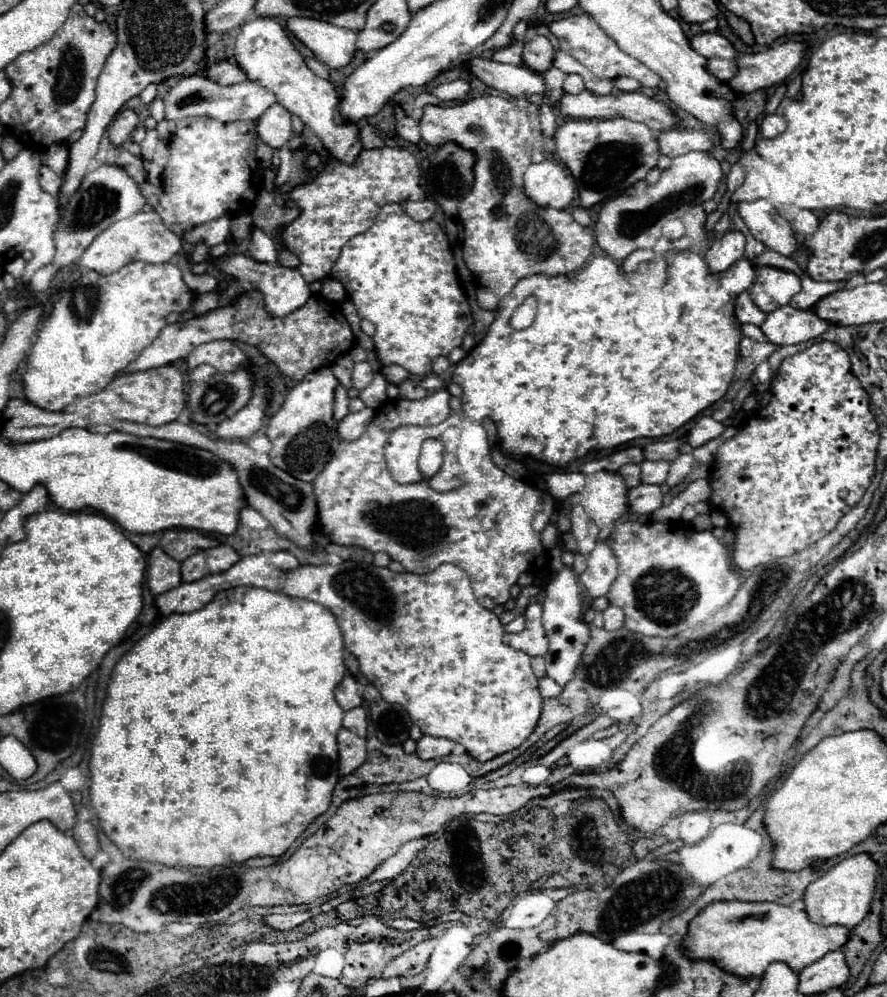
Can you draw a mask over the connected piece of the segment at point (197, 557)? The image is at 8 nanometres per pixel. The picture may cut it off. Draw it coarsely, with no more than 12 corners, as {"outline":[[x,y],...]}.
{"outline":[[228,544],[198,550],[182,562],[182,580],[228,570],[238,552]]}

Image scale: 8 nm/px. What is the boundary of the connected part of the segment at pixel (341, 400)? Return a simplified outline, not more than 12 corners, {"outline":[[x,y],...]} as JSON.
{"outline":[[336,388],[334,418],[342,420],[348,414],[348,392]]}

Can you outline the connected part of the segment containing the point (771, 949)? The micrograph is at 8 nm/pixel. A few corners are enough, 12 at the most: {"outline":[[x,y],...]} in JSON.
{"outline":[[714,902],[688,928],[690,958],[742,978],[794,972],[848,942],[774,902]]}

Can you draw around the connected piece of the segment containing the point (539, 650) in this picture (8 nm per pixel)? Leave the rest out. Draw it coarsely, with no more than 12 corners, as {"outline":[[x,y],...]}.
{"outline":[[530,604],[526,628],[504,634],[504,644],[528,656],[544,656],[548,638],[542,628],[542,606]]}

